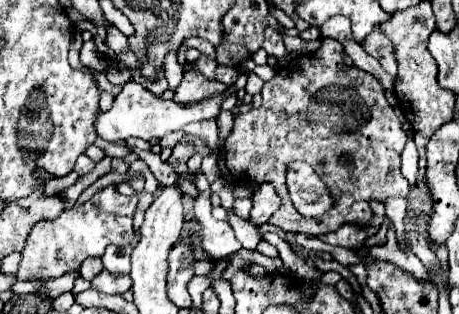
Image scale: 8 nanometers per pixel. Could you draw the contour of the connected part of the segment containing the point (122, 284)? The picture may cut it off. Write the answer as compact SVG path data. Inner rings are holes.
M106 269L91 281L92 289L110 295L122 295L131 289L132 284L133 282L129 274L113 275Z

